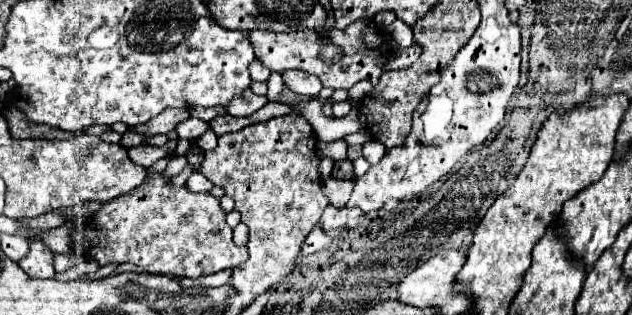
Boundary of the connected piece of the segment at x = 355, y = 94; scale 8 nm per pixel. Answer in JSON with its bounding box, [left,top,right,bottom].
[348,82,372,102]

